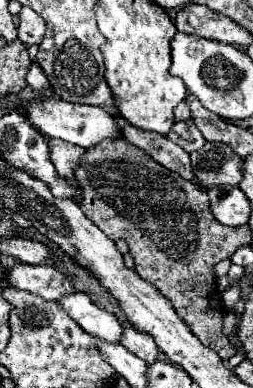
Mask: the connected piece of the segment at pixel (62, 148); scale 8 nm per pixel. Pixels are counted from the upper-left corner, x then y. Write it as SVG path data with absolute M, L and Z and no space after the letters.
M45 137L45 139L49 141L49 147L51 147L51 163L55 165L55 169L59 171L61 177L65 177L69 183L75 185L73 169L75 169L75 165L79 165L79 159L85 153L85 149L71 145L67 141L61 141L61 139L49 139L49 137Z

